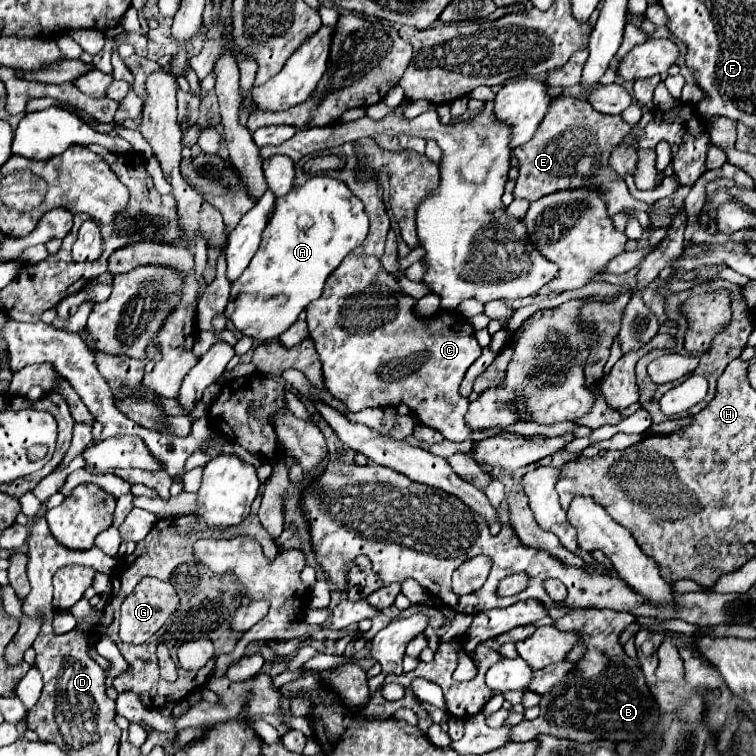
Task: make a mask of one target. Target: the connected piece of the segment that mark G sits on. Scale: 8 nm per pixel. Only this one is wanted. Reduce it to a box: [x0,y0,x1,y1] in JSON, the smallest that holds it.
[119,578,179,644]

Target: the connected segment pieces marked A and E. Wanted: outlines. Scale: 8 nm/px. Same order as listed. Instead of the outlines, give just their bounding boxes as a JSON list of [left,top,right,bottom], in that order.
[[227,176,369,340],[515,96,686,228]]

